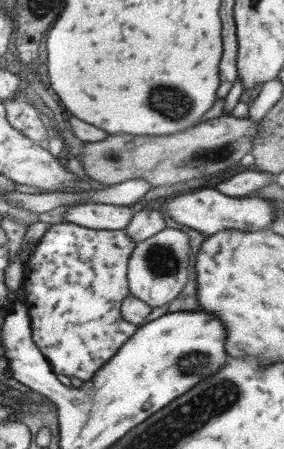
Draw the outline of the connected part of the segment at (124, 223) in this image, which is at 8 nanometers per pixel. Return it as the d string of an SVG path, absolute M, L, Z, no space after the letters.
M85 202L72 207L64 222L94 230L122 230L129 227L135 216L135 210L127 206Z

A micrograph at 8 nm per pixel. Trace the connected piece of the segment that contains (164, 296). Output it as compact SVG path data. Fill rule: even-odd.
M167 228L135 247L129 269L131 295L159 308L173 302L185 290L191 273L191 238L177 228Z

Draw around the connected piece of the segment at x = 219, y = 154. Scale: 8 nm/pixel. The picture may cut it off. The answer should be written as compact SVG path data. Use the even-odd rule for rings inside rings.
M223 114L166 137L109 135L99 142L84 142L82 168L88 177L107 187L133 179L149 180L153 187L179 184L239 164L245 154L252 152L260 130L261 122L254 121L250 114L246 117Z

